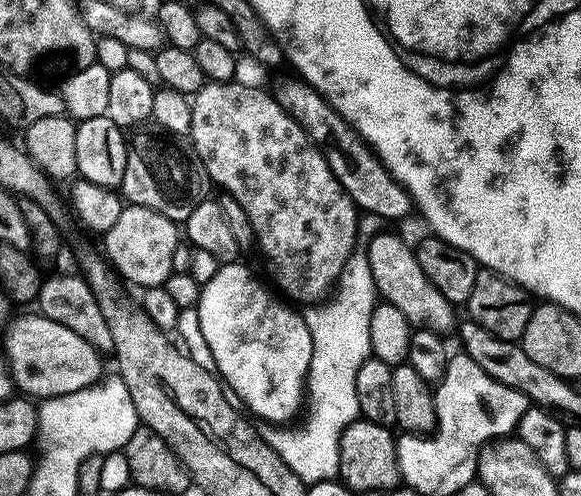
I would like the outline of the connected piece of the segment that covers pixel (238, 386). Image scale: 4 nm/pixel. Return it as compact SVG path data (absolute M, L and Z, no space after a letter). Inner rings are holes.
M222 263L216 275L202 286L196 306L200 331L204 331L204 339L212 351L214 369L228 386L229 392L266 421L286 421L296 416L302 401L304 405L304 394L308 389L312 335L306 326L305 316L301 312L293 313L289 309L291 306L286 305L281 305L242 263Z

